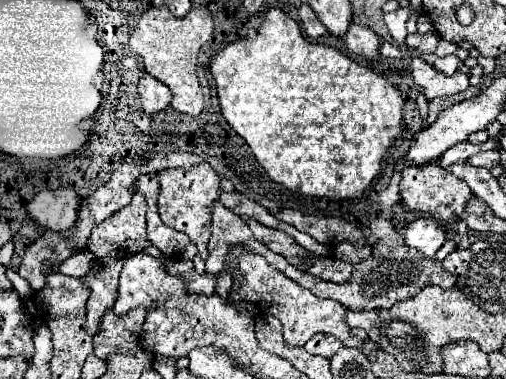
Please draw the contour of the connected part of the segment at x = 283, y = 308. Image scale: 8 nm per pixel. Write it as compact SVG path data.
M234 247L230 251L230 255L226 257L226 267L234 267L242 275L240 287L230 289L228 299L230 301L254 303L264 313L270 313L276 319L280 319L280 323L284 327L284 341L288 345L300 345L302 347L314 333L330 333L330 335L338 337L346 347L358 347L358 349L368 351L370 359L374 359L376 353L380 351L380 347L376 343L372 343L370 339L360 341L360 339L350 335L350 327L348 327L346 315L344 315L344 305L340 305L338 301L332 301L332 299L318 299L308 289L304 289L298 283L294 283L292 279L288 279L284 273L270 267L268 261L262 255L250 253L246 247Z

